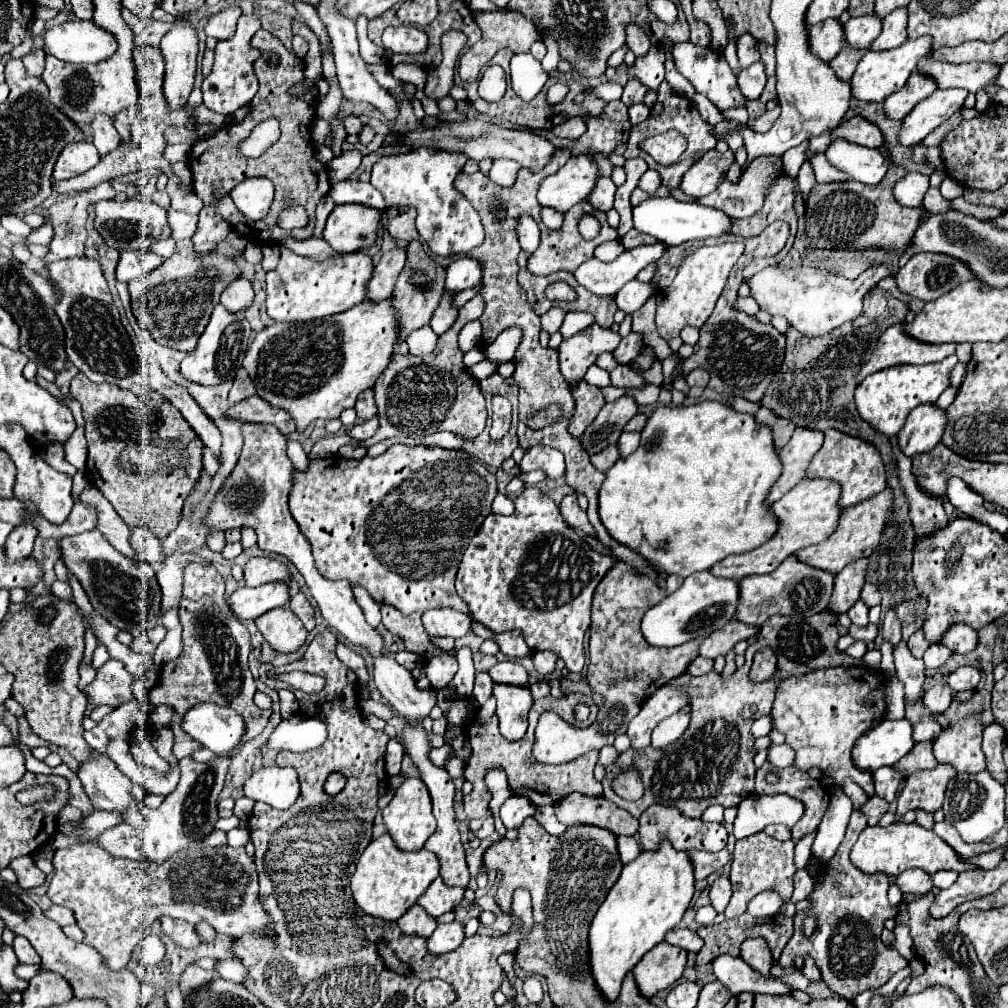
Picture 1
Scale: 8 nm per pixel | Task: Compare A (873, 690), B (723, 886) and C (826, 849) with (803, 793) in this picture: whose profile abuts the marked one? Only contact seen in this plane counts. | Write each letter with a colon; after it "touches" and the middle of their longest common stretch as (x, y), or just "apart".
A: touches (799, 769)
B: apart
C: touches (825, 811)

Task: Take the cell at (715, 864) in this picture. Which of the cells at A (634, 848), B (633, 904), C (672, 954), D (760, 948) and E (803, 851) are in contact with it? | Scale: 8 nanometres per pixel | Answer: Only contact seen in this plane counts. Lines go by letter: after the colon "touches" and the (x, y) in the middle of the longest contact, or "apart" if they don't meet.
A: apart
B: touches (693, 865)
C: apart
D: apart
E: apart

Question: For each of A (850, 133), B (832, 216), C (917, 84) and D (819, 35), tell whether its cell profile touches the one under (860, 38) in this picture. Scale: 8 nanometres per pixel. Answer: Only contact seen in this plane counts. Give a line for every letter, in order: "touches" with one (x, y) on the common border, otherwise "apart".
A: apart
B: apart
C: apart
D: touches (844, 35)

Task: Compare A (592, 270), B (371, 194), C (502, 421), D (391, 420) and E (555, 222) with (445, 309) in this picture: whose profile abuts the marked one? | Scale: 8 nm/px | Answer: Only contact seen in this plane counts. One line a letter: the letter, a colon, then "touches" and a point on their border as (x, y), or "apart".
A: apart
B: apart
C: apart
D: touches (451, 324)
E: apart

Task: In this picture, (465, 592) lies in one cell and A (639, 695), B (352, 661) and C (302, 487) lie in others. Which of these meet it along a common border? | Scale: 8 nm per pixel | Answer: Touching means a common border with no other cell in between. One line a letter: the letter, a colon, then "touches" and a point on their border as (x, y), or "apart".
A: touches (593, 594)
B: apart
C: touches (459, 564)

